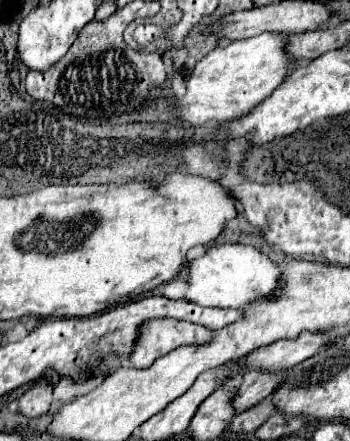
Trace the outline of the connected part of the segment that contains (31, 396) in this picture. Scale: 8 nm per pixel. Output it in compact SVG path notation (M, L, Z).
M48 378L36 380L36 384L32 384L18 402L20 412L30 418L46 414L50 404L52 404L52 380Z

